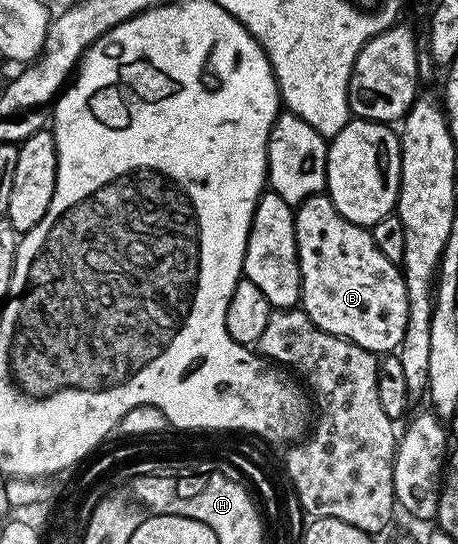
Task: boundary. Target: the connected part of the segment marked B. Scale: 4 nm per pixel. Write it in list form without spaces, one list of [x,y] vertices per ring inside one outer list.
[[[320,195],[301,202],[295,209],[295,238],[299,252],[301,271],[301,308],[321,331],[344,337],[376,355],[387,355],[398,350],[405,335],[405,323],[409,315],[407,292],[400,266],[385,259],[377,251],[377,243],[371,238],[370,228],[345,219],[333,207],[330,197]]]

